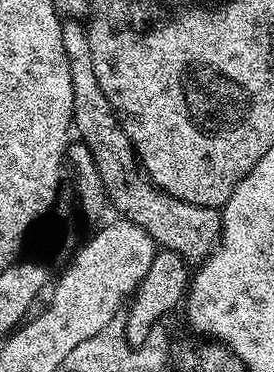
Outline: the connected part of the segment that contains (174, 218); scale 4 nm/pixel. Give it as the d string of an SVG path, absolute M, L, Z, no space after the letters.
M68 18L63 21L62 46L66 46L66 58L70 62L70 82L74 86L74 132L78 140L89 148L90 157L93 158L98 176L102 180L107 203L113 204L123 219L146 230L163 251L178 254L189 266L203 264L220 239L221 209L182 202L152 185L136 159L132 139L126 134L106 94L102 94L102 86L94 74L94 62L90 62L88 30L79 19Z

